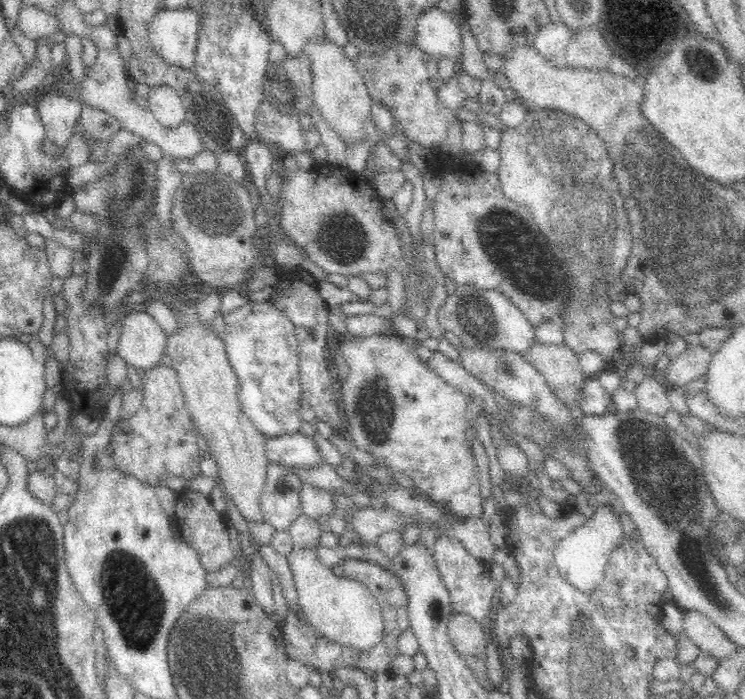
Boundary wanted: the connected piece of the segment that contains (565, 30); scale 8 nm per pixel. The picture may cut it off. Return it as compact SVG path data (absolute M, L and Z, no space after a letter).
M562 19L558 22L550 21L538 31L533 46L554 66L566 68L566 46L573 34L574 31L570 30L570 27Z

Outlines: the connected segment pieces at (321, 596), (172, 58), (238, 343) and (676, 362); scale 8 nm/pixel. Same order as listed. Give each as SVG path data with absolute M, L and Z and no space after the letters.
M291 550L287 556L304 621L313 632L330 642L357 651L369 651L380 642L384 630L382 609L362 581L339 577L316 560L314 550Z
M161 9L149 23L148 41L154 52L168 64L192 70L200 28L198 9Z
M251 301L236 311L224 315L222 340L226 347L227 358L237 375L239 405L243 413L266 437L298 433L302 424L300 402L303 401L303 392L299 376L299 348L293 322L281 312L276 311L270 302L258 304L258 302Z
M701 343L689 344L684 352L671 360L670 367L663 374L667 386L675 388L706 375L712 358L713 356Z

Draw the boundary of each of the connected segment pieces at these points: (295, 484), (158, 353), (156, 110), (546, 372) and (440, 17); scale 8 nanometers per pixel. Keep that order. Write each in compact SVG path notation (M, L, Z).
M270 464L264 490L260 495L263 522L276 532L288 531L292 522L302 515L299 497L301 480L289 468Z
M137 308L123 322L118 352L126 365L148 372L166 358L167 338L164 328L146 310Z
M156 83L147 94L146 109L163 127L171 129L184 121L185 108L176 89L164 83Z
M536 340L531 342L530 350L526 354L526 360L532 364L532 367L542 374L548 388L566 404L572 411L577 410L577 394L581 384L586 380L582 377L582 371L578 367L577 354L573 348L568 347L566 343L546 344Z
M440 7L436 8L430 8L428 12L424 12L420 18L418 18L418 28L416 28L416 31L418 31L417 37L417 46L426 54L433 56L434 60L446 58L446 60L450 60L454 66L458 66L458 64L462 64L463 70L464 70L464 64L463 64L463 41L462 41L462 33L461 33L461 25L458 25L446 13L443 11Z

